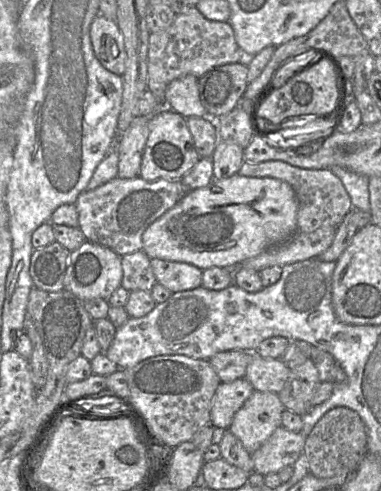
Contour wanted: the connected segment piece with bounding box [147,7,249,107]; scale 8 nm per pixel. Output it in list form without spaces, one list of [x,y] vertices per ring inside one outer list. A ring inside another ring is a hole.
[[[192,7],[176,14],[167,29],[149,34],[147,89],[162,103],[162,107],[166,107],[165,90],[173,80],[186,75],[200,78],[216,67],[248,60],[238,46],[229,22],[209,20]]]

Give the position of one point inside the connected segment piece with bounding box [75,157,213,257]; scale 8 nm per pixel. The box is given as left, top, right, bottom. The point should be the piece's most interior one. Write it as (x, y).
(115, 215)

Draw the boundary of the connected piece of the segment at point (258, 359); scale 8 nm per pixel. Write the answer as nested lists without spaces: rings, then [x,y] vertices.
[[[253,355],[246,368],[245,378],[254,390],[278,394],[284,387],[290,369],[280,360]]]

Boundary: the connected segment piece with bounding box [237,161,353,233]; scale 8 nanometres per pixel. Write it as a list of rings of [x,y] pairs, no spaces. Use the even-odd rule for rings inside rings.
[[[244,161],[239,175],[247,177],[270,177],[290,184],[298,200],[297,229],[313,232],[323,226],[337,227],[353,210],[352,202],[341,180],[329,169],[304,169],[282,161],[265,161],[257,164]]]

